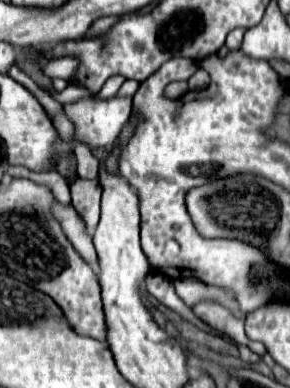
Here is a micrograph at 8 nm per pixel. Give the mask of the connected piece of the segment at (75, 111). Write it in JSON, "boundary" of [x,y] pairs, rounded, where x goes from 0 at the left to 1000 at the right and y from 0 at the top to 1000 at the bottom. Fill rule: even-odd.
{"boundary":[[[390,247],[369,258],[279,253],[272,263],[217,273],[224,299],[252,314],[252,361],[321,381],[376,387],[410,356],[424,325],[452,299],[452,253]]]}

